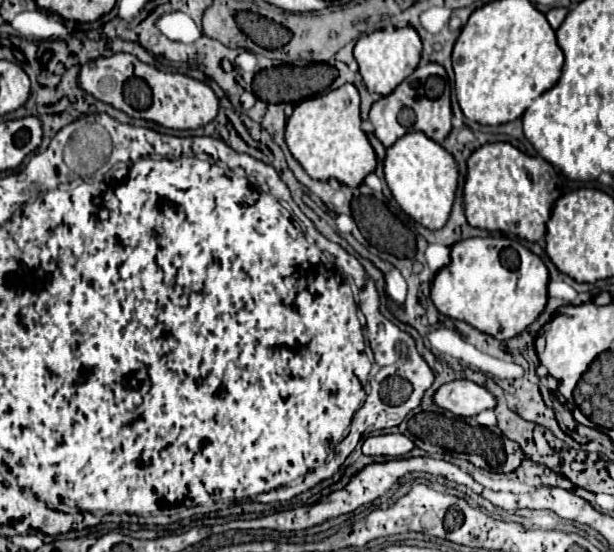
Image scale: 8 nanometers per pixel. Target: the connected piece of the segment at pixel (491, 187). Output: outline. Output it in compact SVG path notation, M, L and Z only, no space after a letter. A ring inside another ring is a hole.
M511 143L481 145L467 159L463 201L467 221L473 227L513 233L527 241L539 241L545 235L545 223L559 195L561 185L555 167L543 157L529 157L521 153Z

